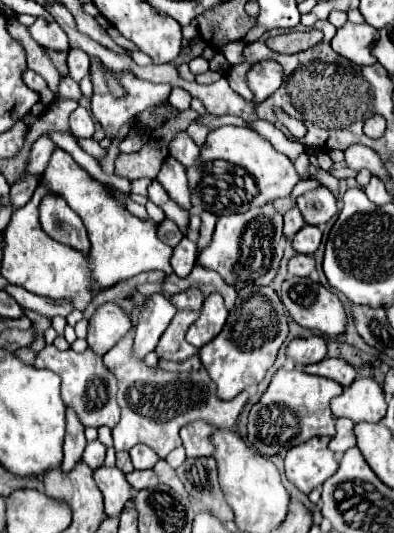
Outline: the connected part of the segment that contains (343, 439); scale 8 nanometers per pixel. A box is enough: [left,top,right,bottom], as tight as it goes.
[329,418,355,456]

